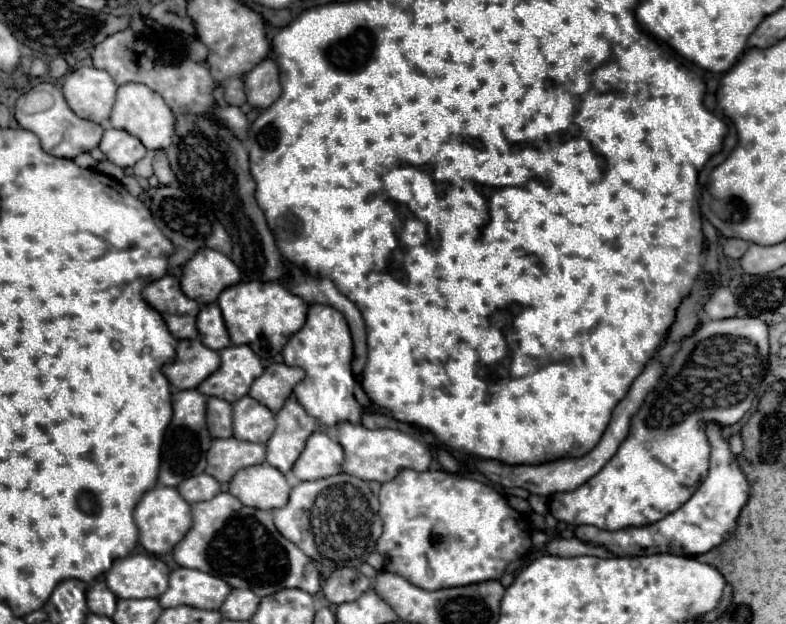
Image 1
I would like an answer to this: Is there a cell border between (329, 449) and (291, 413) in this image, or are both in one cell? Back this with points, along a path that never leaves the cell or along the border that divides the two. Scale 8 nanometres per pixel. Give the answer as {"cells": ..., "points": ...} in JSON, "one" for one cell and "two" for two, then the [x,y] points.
{"cells":"two","points":[[290,475],[292,466],[294,466],[294,462],[300,457],[300,454],[302,454],[303,449],[306,447],[308,438],[315,431],[320,429]]}

